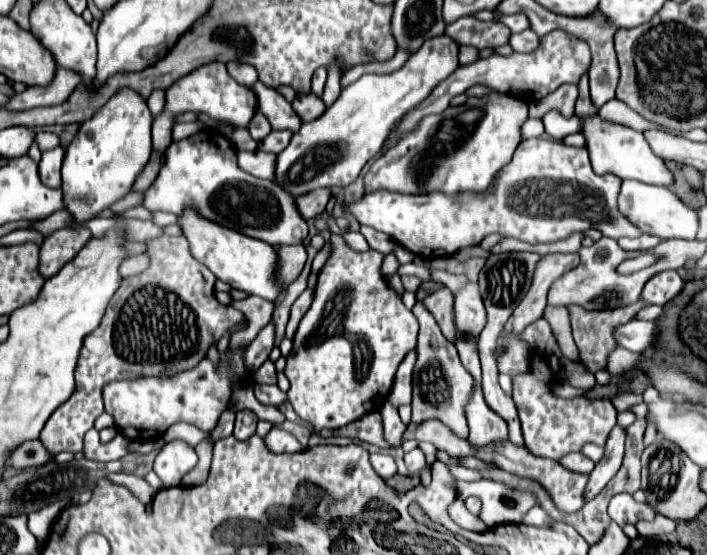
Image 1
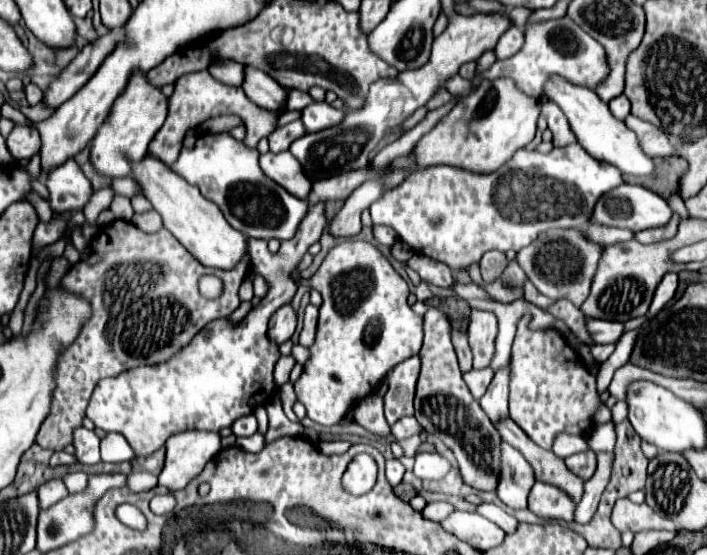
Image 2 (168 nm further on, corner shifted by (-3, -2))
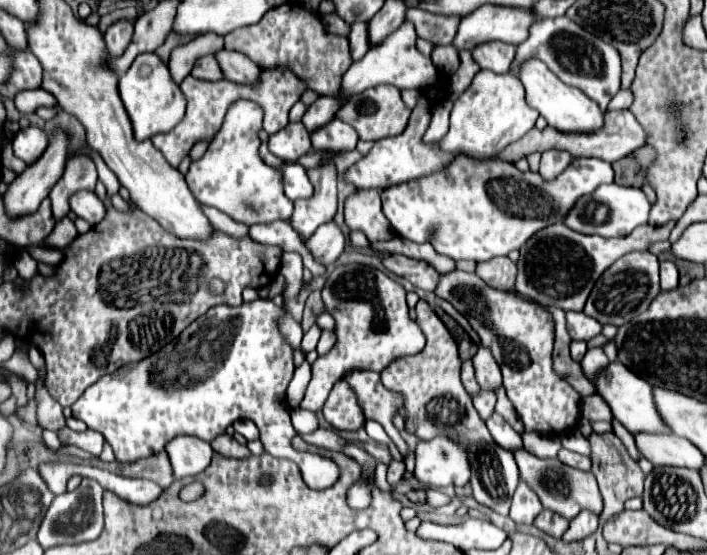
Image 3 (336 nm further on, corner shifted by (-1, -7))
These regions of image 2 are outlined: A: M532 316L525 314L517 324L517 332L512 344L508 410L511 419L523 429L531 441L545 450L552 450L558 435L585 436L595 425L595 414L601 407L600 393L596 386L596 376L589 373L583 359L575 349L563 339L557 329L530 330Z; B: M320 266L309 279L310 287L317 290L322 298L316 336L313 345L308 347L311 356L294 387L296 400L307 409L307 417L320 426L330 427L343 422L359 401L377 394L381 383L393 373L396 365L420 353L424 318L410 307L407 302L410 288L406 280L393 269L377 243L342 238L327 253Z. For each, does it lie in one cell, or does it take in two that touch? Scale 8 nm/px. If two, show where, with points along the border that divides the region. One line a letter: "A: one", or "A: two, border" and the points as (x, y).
A: one
B: one

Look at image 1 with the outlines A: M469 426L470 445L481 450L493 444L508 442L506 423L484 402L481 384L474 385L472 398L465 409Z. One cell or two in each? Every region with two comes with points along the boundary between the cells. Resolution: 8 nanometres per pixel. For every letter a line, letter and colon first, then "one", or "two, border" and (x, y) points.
A: one

